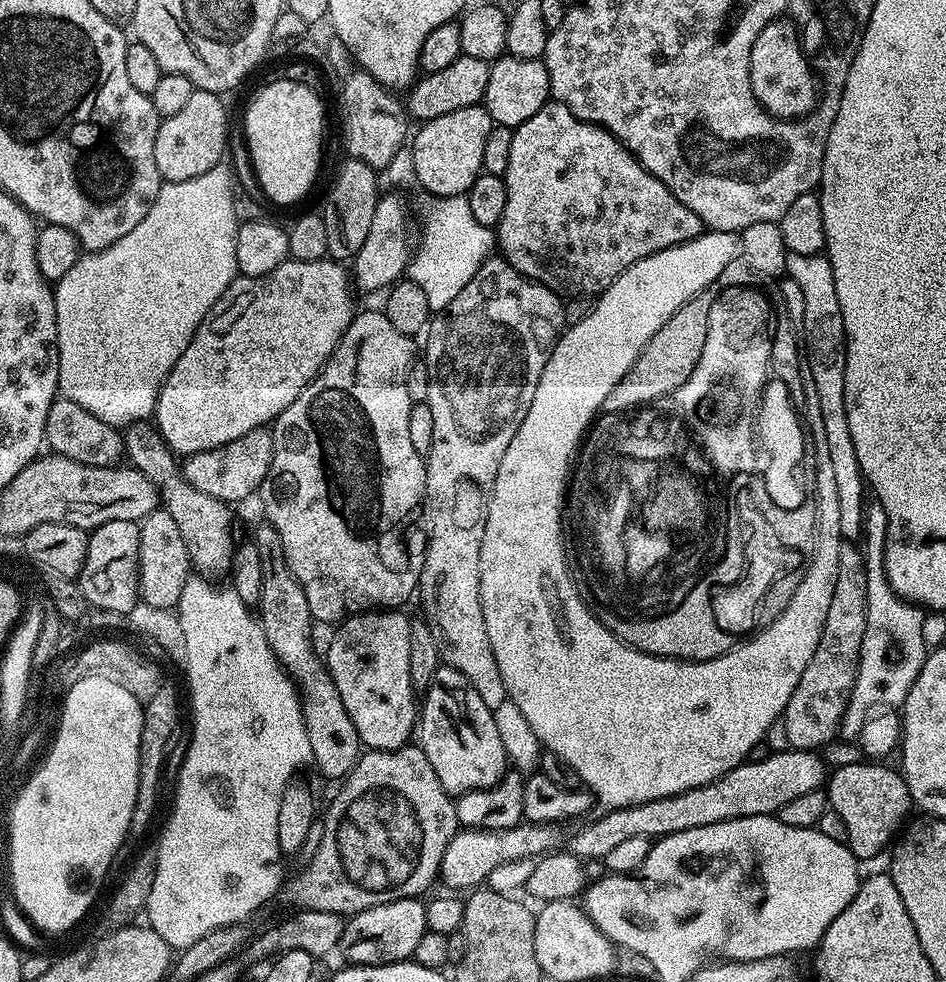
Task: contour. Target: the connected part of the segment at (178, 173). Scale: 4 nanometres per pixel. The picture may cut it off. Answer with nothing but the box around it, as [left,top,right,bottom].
[154,91,228,184]

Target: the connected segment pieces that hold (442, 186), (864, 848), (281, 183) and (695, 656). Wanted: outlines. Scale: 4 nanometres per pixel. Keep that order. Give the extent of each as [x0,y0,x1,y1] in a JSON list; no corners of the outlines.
[[410,104,494,198],[826,760,914,861],[244,78,324,204],[598,612,732,663]]

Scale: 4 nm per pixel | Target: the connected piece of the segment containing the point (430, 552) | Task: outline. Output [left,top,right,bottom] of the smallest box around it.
[418,254,566,709]

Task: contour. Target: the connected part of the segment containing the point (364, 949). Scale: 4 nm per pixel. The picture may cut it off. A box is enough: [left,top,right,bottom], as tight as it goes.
[344,899,429,965]

